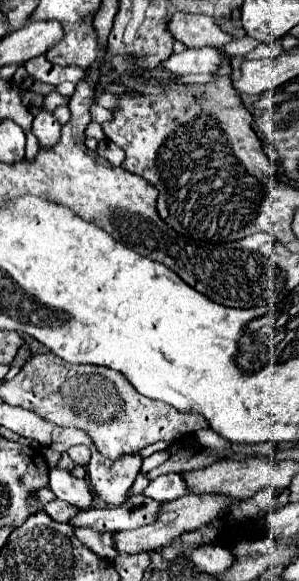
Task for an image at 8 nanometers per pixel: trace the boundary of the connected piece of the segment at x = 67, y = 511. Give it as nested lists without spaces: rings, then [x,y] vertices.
[[[53,500],[45,506],[45,512],[55,520],[55,522],[67,522],[73,514],[77,514],[79,510],[75,506],[69,506],[67,502],[61,502],[61,500]]]

